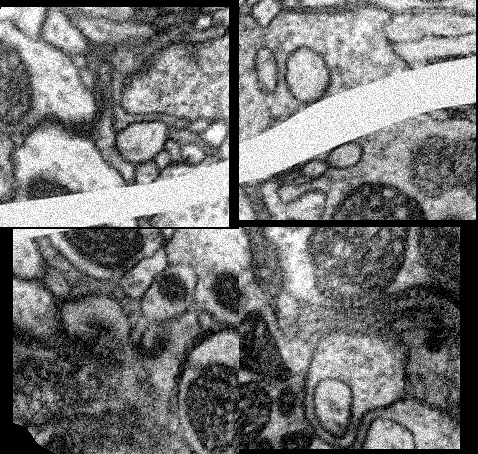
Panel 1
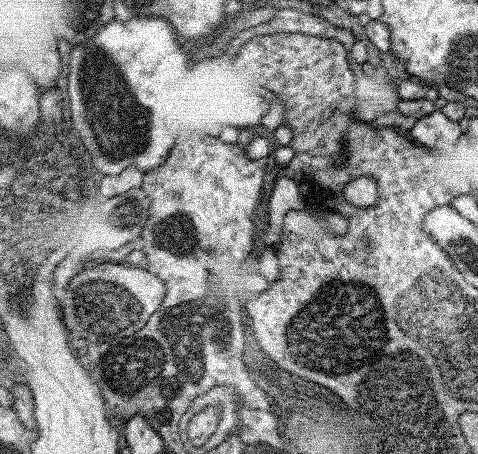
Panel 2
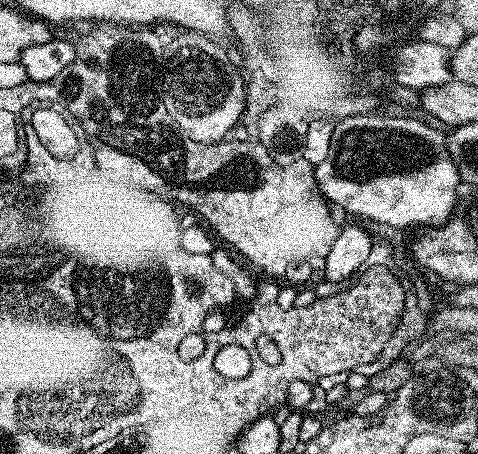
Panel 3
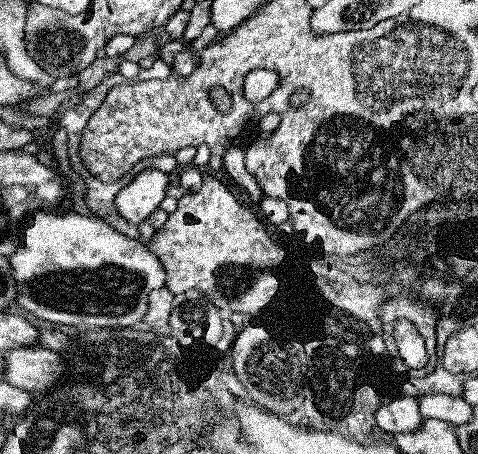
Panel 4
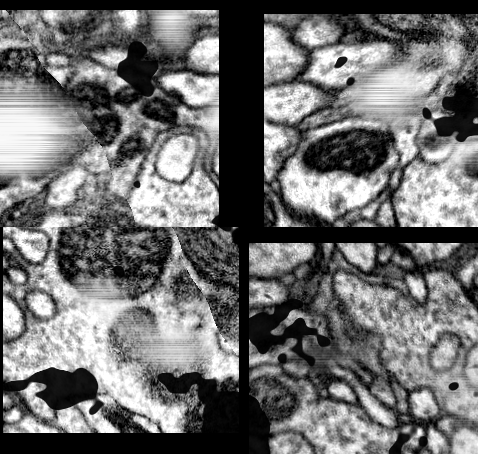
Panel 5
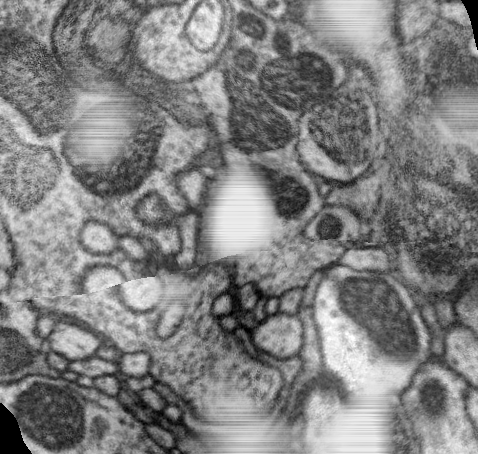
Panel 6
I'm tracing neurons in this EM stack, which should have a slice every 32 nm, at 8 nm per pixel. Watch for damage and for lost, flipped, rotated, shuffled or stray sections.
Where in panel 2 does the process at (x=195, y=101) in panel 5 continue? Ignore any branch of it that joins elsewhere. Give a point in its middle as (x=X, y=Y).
(x=144, y=443)

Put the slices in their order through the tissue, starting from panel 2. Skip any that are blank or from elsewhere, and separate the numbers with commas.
2, 4, 3, 6, 1, 5

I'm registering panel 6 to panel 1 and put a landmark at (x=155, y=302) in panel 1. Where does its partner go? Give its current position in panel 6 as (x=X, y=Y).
(x=346, y=231)

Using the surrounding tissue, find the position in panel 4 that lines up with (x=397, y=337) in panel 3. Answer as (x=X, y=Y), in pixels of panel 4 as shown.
(x=92, y=109)

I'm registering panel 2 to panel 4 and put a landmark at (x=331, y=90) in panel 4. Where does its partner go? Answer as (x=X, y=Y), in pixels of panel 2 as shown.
(x=392, y=271)

